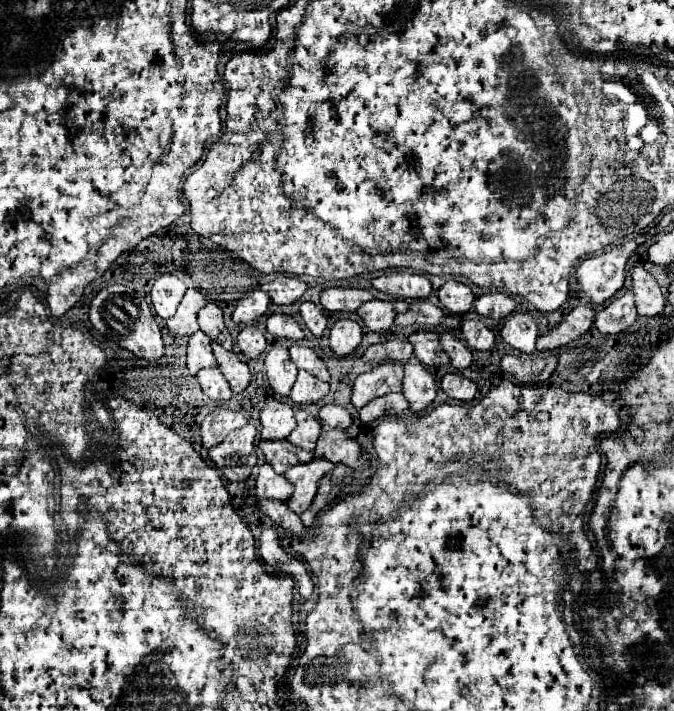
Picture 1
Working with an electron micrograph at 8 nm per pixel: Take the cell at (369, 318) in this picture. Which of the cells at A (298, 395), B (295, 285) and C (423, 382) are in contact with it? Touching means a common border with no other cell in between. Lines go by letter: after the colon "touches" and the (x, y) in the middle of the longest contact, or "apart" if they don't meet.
A: apart
B: apart
C: apart

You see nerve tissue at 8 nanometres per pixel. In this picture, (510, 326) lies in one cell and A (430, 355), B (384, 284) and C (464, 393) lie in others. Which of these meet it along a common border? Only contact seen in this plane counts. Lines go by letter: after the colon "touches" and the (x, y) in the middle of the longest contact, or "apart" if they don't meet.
A: apart
B: apart
C: apart

